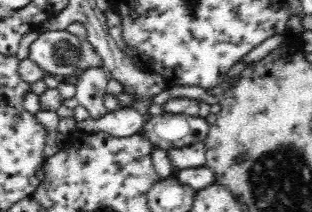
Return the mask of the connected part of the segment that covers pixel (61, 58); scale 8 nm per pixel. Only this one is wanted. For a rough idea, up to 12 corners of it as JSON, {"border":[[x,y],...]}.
{"border":[[68,30],[40,31],[28,58],[50,75],[73,74],[81,42]]}

